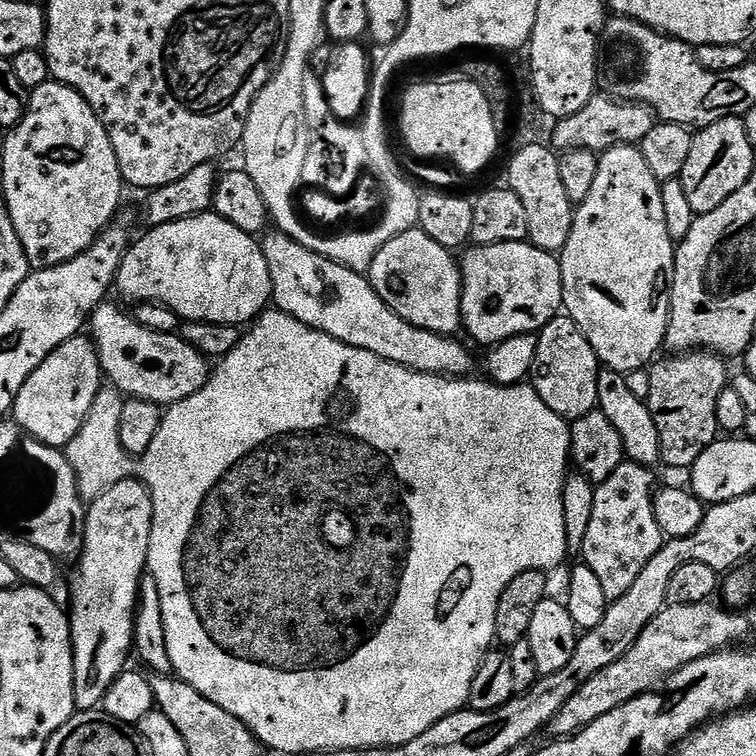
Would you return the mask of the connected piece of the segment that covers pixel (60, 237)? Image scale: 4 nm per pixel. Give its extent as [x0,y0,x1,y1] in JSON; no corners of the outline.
[2,78,126,269]

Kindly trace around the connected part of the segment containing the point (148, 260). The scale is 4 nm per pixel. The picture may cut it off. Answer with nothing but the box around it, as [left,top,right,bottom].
[115,214,272,326]

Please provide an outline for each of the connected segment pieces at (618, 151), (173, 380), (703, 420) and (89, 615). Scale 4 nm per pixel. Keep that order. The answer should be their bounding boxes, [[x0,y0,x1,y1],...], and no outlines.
[[558,144,677,372],[90,302,209,406],[647,350,730,469],[70,479,154,710]]

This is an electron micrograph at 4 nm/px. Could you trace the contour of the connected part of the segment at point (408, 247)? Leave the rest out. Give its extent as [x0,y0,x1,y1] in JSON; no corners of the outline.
[366,226,462,337]

